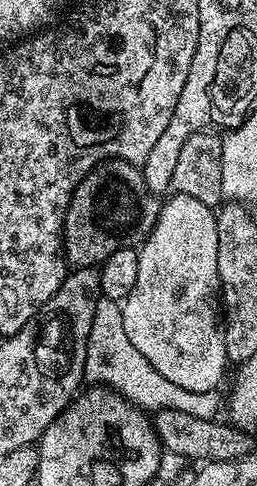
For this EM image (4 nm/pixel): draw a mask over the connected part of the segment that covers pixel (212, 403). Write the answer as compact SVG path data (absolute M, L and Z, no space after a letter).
M99 297L94 303L92 332L88 332L84 368L87 383L115 390L146 412L175 410L188 412L188 416L214 420L219 417L218 409L221 406L223 409L224 406L223 395L221 398L218 390L190 392L188 388L180 388L180 384L172 384L172 380L164 380L164 376L160 376L160 372L156 372L156 368L152 368L152 364L148 364L144 356L140 356L140 351L132 345L132 340L128 340L128 332L124 332L121 305L111 298Z

